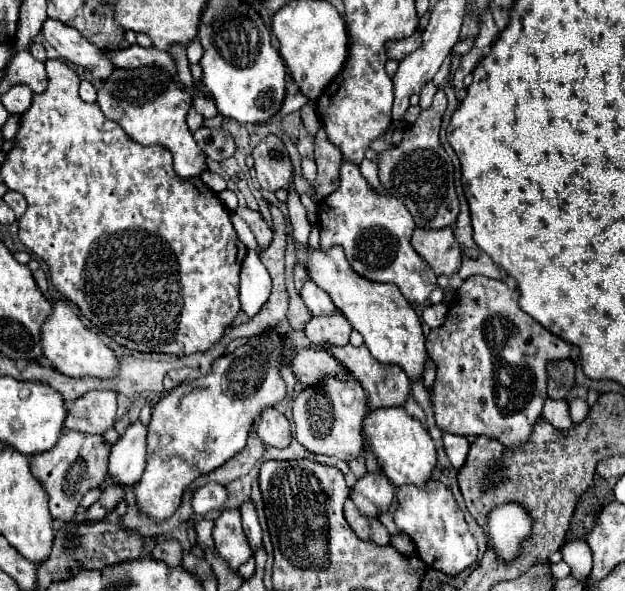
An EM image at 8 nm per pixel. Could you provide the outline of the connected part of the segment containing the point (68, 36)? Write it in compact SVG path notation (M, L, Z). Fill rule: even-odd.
M50 18L44 20L40 34L48 40L50 46L58 50L58 54L64 60L90 70L100 80L104 80L114 70L114 66L108 66L108 62L100 58L98 46L88 44L80 32L72 30L70 26L64 26L62 22L56 22Z

